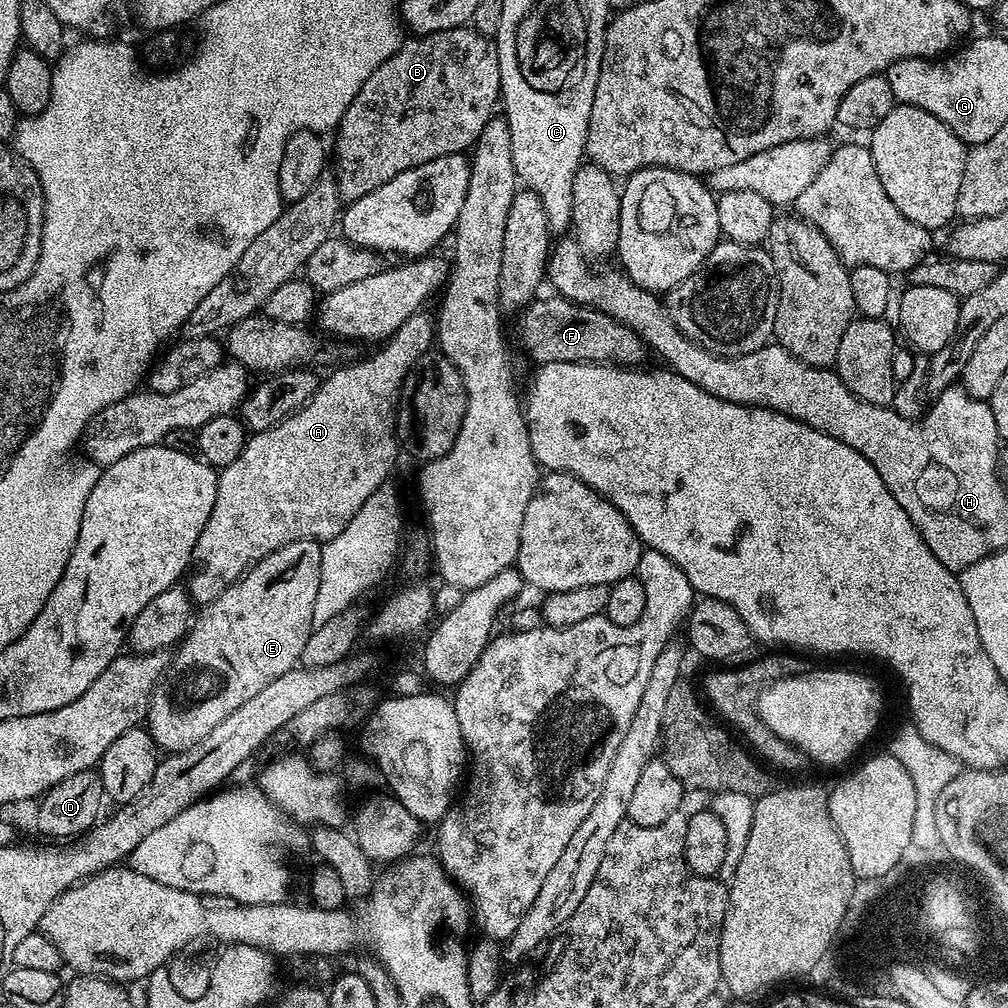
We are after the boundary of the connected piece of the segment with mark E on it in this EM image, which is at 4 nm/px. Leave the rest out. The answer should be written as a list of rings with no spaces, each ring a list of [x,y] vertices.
[[[299,540],[274,550],[274,554],[266,554],[266,558],[262,558],[257,564],[253,564],[239,580],[235,580],[225,592],[218,594],[218,598],[214,598],[214,602],[203,605],[195,613],[184,639],[171,653],[173,656],[170,656],[170,667],[161,676],[160,682],[156,689],[152,691],[152,697],[150,698],[146,727],[157,749],[163,750],[165,748],[163,751],[171,754],[194,748],[198,742],[202,742],[202,738],[206,738],[206,734],[210,734],[210,730],[214,730],[214,726],[219,726],[226,717],[234,714],[234,710],[238,710],[238,706],[242,706],[250,698],[254,698],[254,694],[259,694],[265,686],[270,686],[270,682],[274,682],[274,678],[282,678],[282,674],[286,674],[300,664],[300,656],[306,650],[306,642],[312,637],[314,627],[312,622],[314,618],[314,598],[318,594],[318,578],[320,577],[320,563],[322,562],[320,549],[321,545],[315,540]]]

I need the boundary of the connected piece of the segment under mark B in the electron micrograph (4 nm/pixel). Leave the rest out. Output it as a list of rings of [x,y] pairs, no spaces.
[[[465,26],[442,30],[441,32],[420,34],[415,38],[405,39],[398,51],[390,58],[386,58],[386,62],[382,62],[382,66],[378,66],[378,70],[374,70],[374,74],[370,74],[370,78],[366,78],[366,82],[362,82],[362,90],[358,90],[354,102],[350,102],[346,114],[340,119],[340,123],[335,129],[336,164],[334,164],[334,171],[337,182],[337,194],[340,195],[341,201],[351,202],[362,198],[362,194],[370,194],[370,190],[378,190],[378,186],[390,182],[390,178],[394,178],[414,166],[422,166],[434,158],[442,158],[451,152],[467,153],[475,145],[476,139],[482,134],[482,126],[486,126],[486,122],[497,111],[499,100],[500,67],[498,66],[498,50],[489,37],[481,36],[471,26]]]

